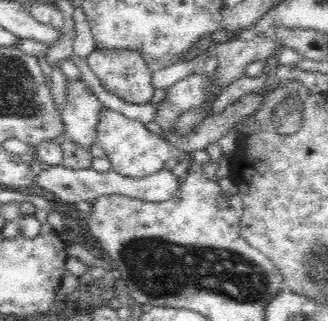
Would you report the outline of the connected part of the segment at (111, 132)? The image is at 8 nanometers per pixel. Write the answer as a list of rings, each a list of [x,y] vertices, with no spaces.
[[[102,109],[98,115],[97,143],[102,147],[111,169],[126,177],[146,177],[154,175],[169,166],[170,145],[160,134],[150,132],[143,123],[128,119],[118,111]]]

